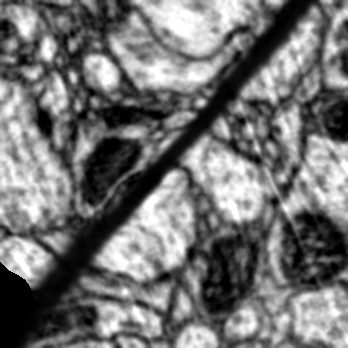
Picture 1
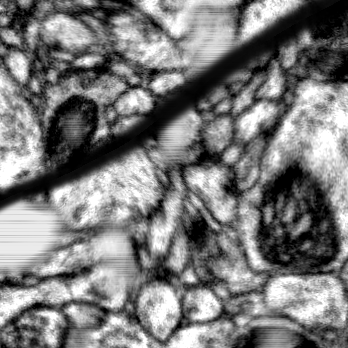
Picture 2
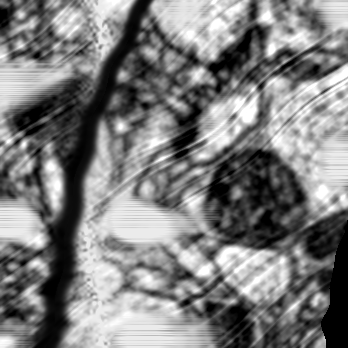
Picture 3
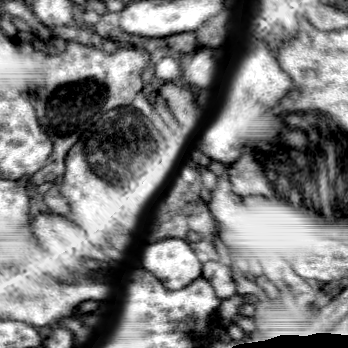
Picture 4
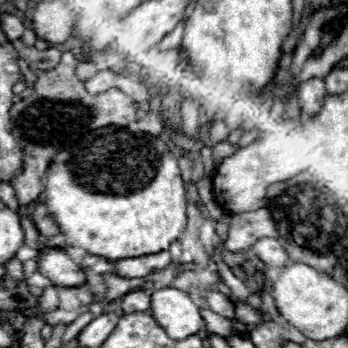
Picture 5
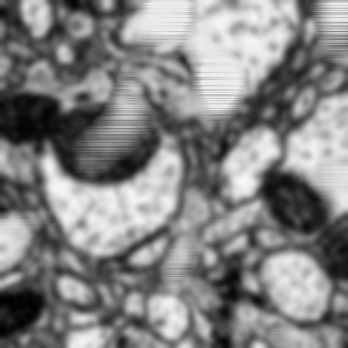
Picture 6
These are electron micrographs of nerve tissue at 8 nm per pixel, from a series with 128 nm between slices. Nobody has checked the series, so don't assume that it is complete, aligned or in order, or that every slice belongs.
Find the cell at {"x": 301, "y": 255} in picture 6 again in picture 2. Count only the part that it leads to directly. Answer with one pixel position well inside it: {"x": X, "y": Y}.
{"x": 319, "y": 299}

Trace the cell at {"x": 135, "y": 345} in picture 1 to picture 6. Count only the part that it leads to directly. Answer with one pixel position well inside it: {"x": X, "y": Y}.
{"x": 85, "y": 344}

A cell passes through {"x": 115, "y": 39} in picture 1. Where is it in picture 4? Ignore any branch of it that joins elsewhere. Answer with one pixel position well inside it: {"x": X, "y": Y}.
{"x": 163, "y": 17}

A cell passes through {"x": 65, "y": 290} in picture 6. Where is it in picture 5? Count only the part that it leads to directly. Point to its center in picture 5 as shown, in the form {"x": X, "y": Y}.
{"x": 54, "y": 266}

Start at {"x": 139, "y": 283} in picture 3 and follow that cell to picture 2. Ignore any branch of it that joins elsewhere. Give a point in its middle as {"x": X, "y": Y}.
{"x": 201, "y": 305}

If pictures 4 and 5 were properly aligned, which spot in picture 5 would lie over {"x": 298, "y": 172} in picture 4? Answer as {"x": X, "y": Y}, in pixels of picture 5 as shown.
{"x": 302, "y": 222}

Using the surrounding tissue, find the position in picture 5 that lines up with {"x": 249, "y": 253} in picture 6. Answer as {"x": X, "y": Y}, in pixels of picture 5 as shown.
{"x": 256, "y": 262}

